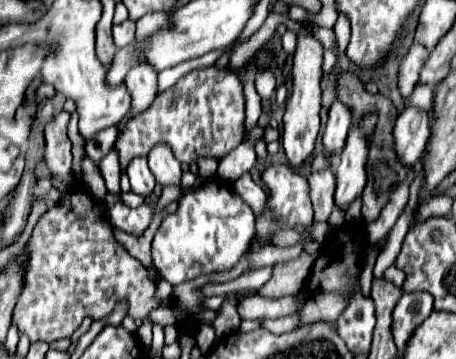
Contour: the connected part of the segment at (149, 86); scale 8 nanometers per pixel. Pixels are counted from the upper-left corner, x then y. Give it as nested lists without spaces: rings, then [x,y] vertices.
[[[147,65],[133,67],[125,77],[125,85],[131,93],[132,103],[129,112],[118,125],[119,132],[131,118],[146,110],[155,101],[157,73]]]

